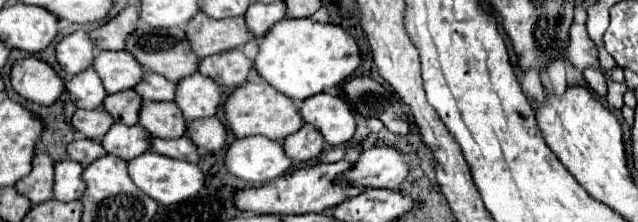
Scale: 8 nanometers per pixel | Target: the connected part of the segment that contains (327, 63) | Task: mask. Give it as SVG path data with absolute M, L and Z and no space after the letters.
M282 19L266 31L254 59L256 73L286 97L304 101L348 79L360 65L360 49L350 33L338 25L322 25L310 19Z

